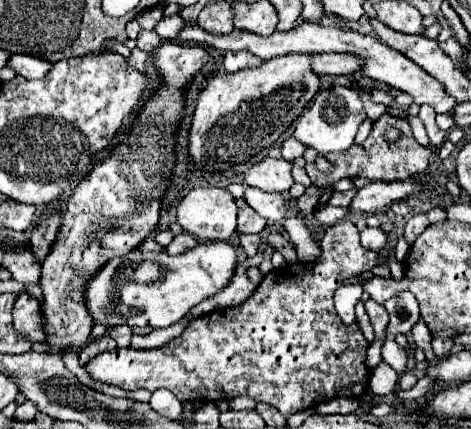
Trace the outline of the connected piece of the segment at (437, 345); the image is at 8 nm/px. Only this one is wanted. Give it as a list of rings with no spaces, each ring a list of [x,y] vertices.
[[[436,337],[436,339],[432,339],[432,347],[434,347],[434,353],[438,357],[444,357],[454,347],[454,343],[452,343],[452,339],[440,339],[440,337]]]

